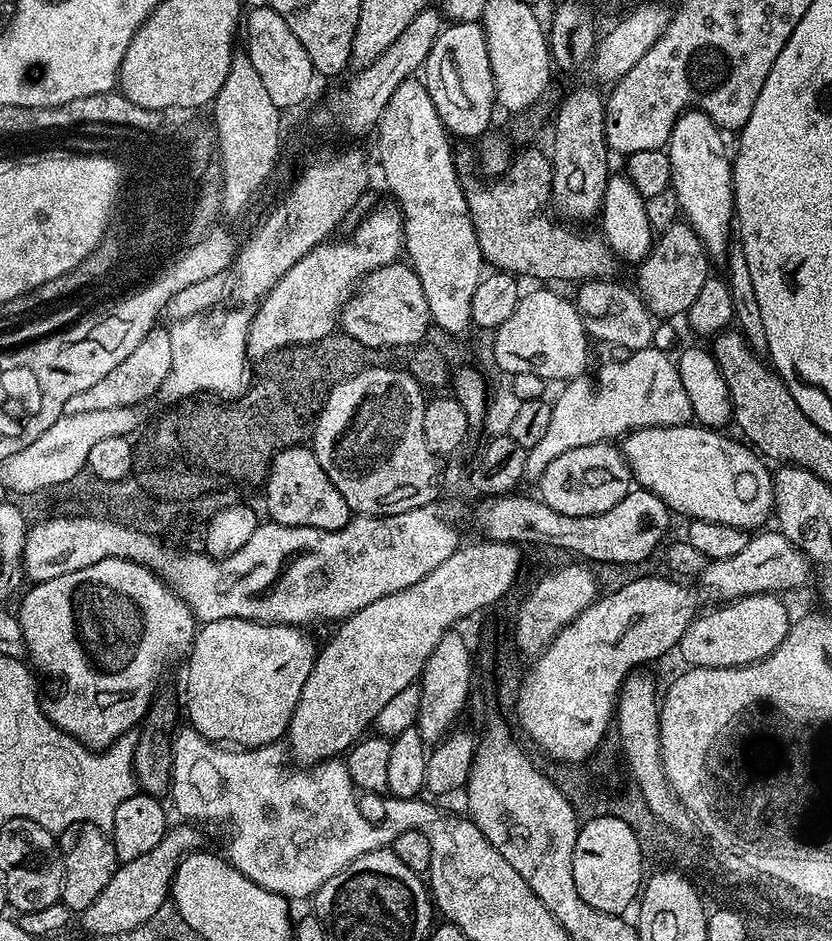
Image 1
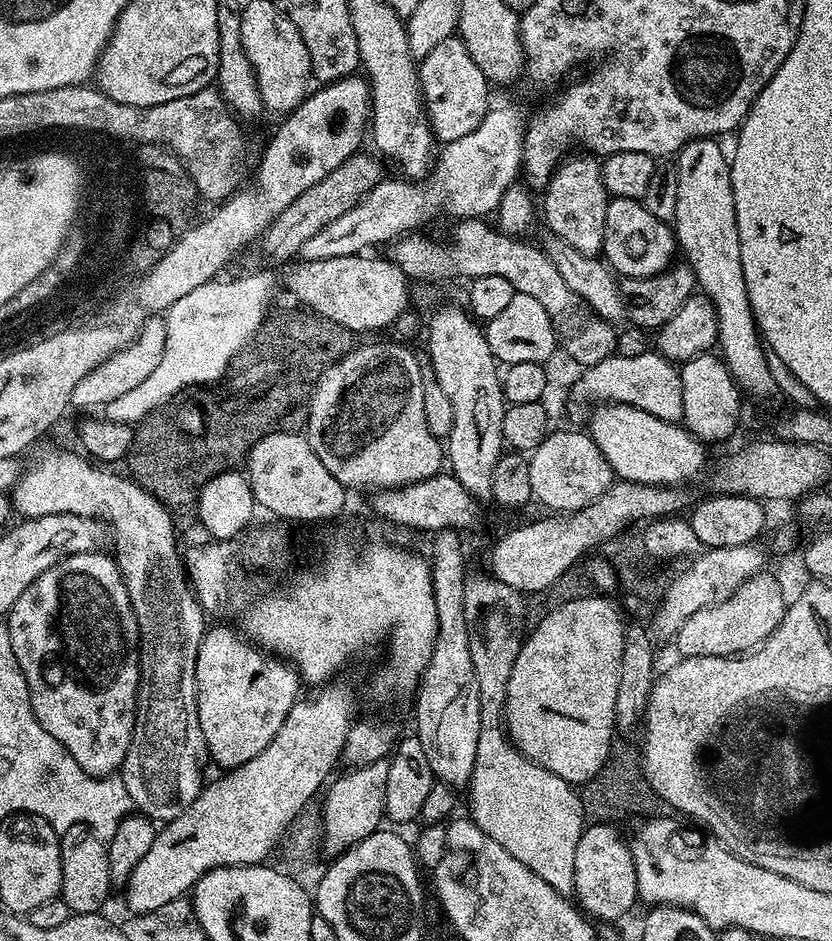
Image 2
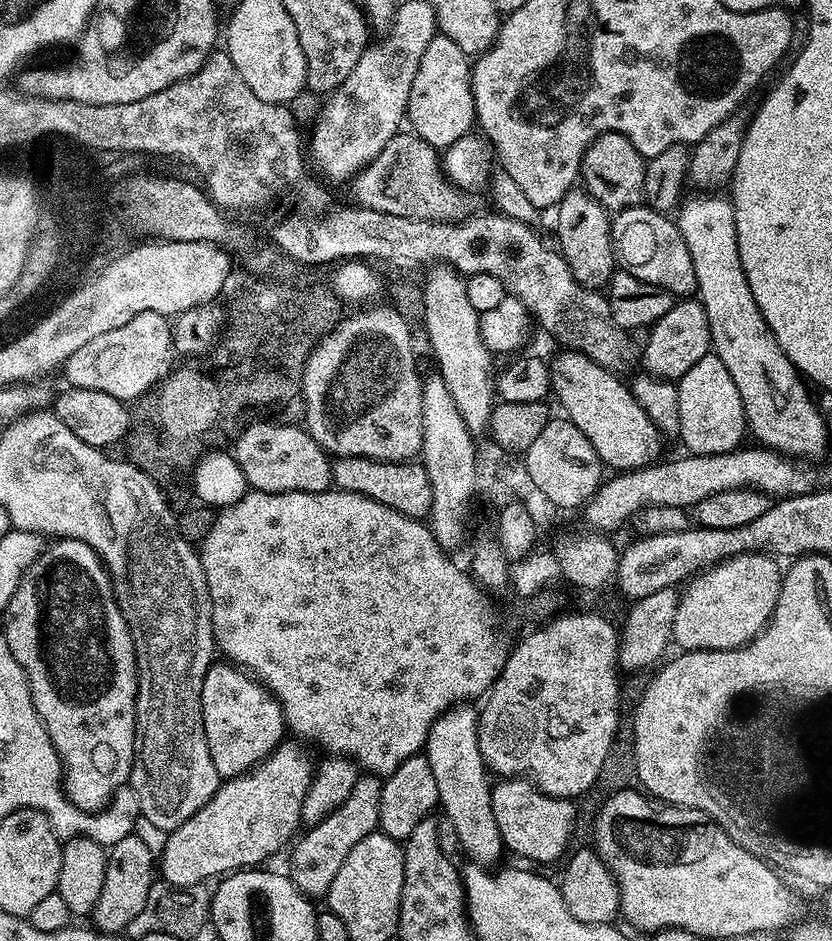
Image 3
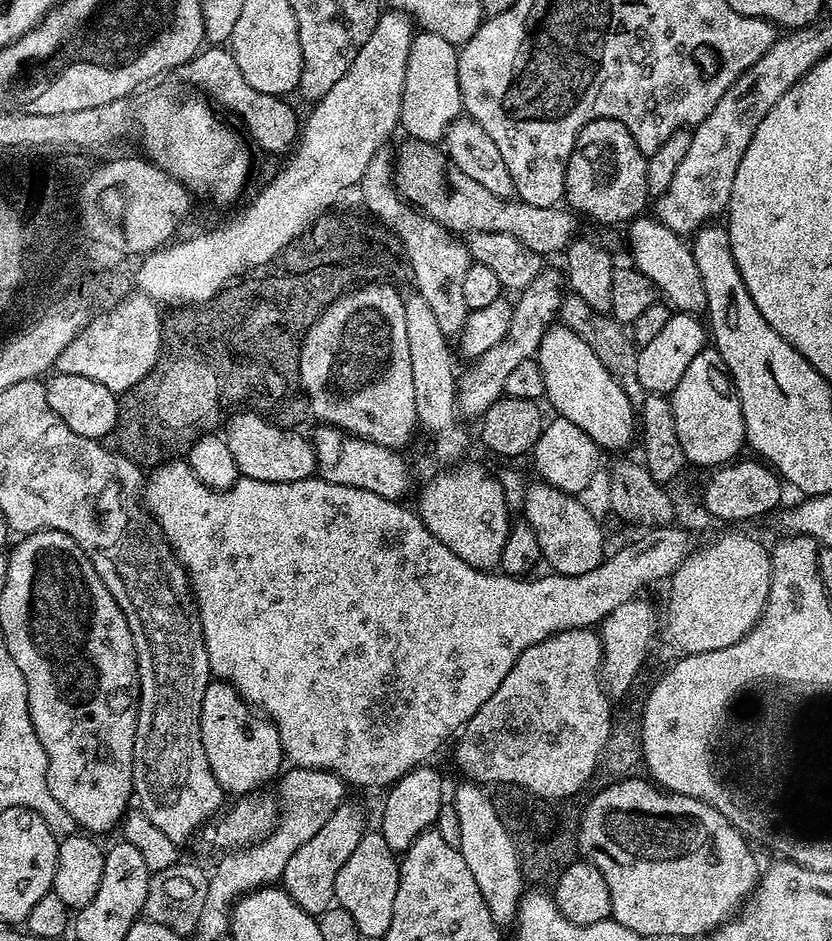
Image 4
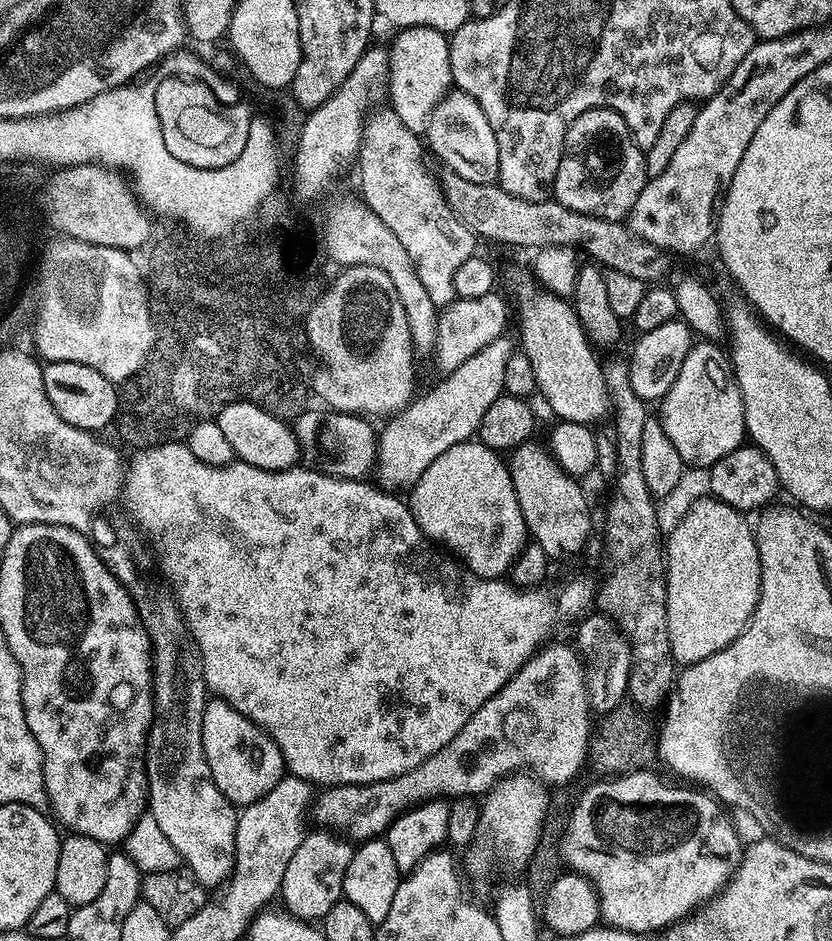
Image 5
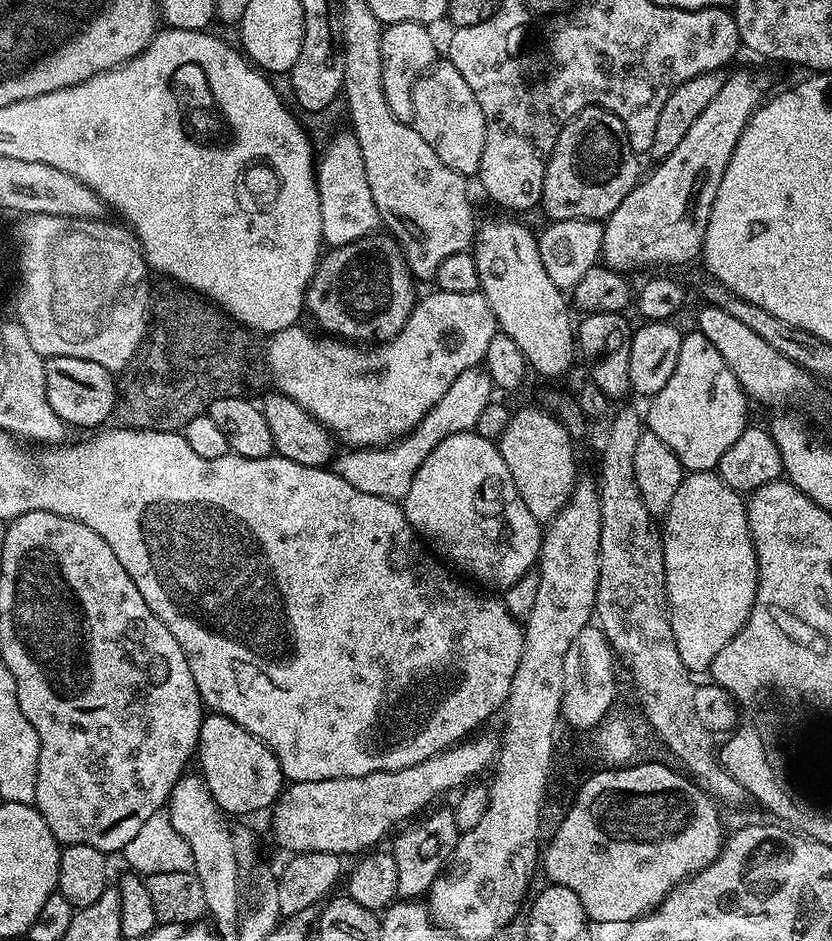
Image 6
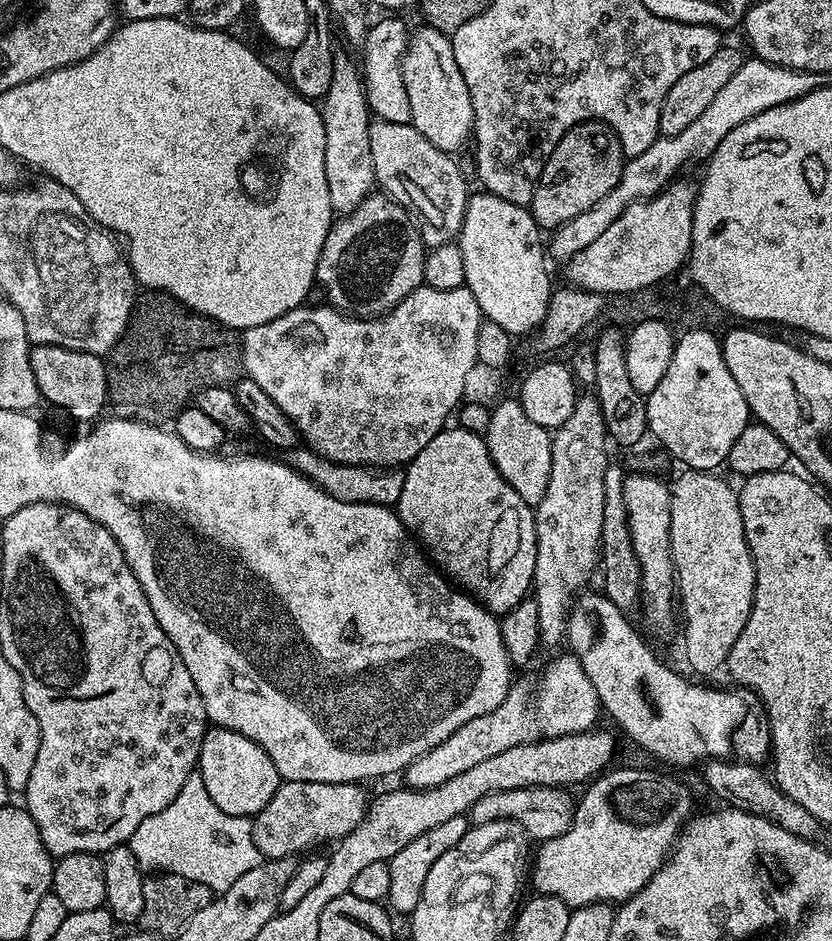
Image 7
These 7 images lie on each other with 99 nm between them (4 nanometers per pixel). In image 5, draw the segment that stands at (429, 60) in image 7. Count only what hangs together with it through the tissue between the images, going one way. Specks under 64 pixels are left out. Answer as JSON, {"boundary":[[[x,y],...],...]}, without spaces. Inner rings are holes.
{"boundary":[[[449,90],[434,106],[426,129],[426,144],[445,164],[453,176],[461,176],[469,182],[495,184],[498,180],[498,138],[482,114],[482,106],[470,98],[470,94],[459,90]],[[428,136],[428,140],[427,140]],[[432,147],[432,148],[431,148]]]}

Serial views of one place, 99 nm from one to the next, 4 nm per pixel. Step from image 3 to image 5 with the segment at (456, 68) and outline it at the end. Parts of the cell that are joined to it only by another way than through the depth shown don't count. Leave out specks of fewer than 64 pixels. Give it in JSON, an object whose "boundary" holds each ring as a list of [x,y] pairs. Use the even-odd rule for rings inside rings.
{"boundary":[[[426,26],[401,28],[395,34],[397,36],[392,40],[392,48],[387,49],[387,103],[394,110],[394,114],[402,118],[402,122],[411,132],[420,134],[427,129],[434,106],[453,87],[448,49],[449,37]]]}

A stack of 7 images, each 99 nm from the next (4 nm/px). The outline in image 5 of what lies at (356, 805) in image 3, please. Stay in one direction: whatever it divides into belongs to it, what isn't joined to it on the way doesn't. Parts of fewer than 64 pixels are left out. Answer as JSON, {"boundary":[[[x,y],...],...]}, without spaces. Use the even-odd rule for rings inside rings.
{"boundary":[[[327,830],[309,831],[303,837],[298,850],[286,865],[286,875],[282,877],[279,899],[284,900],[283,907],[287,915],[297,916],[300,920],[309,922],[323,921],[324,915],[340,901],[344,894],[344,879],[346,866],[350,866],[354,848],[347,839]]]}

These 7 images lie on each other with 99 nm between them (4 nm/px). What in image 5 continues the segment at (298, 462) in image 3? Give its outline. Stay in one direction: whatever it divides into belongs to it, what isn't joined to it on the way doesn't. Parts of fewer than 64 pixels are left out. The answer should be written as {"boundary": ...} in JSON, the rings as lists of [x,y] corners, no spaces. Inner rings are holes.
{"boundary":[[[234,402],[214,417],[223,436],[230,442],[233,457],[241,464],[258,466],[267,472],[281,472],[301,459],[296,433],[285,421],[272,416],[256,404]]]}

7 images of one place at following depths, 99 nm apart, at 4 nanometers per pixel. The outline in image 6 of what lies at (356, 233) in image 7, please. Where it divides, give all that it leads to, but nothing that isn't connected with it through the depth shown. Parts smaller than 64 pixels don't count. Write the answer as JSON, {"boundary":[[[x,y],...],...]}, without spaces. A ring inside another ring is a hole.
{"boundary":[[[380,235],[364,236],[340,248],[329,247],[317,263],[316,273],[312,275],[308,292],[304,295],[304,303],[307,315],[312,315],[324,327],[321,329],[333,338],[345,342],[363,342],[368,346],[392,340],[402,330],[402,326],[406,326],[412,307],[416,305],[417,285],[414,283],[412,271],[408,268],[408,261],[404,259],[403,247],[397,241],[395,244],[390,237]]]}

